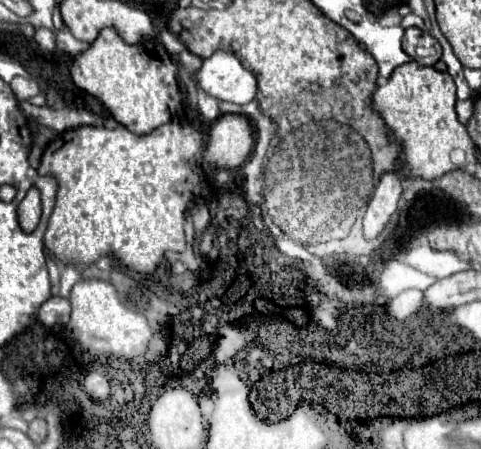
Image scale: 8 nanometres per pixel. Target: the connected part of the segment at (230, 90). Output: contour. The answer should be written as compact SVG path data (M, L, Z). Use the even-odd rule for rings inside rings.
M216 51L212 57L204 59L200 71L196 73L198 87L214 95L220 101L250 103L256 97L258 83L252 71L248 71L234 53Z

